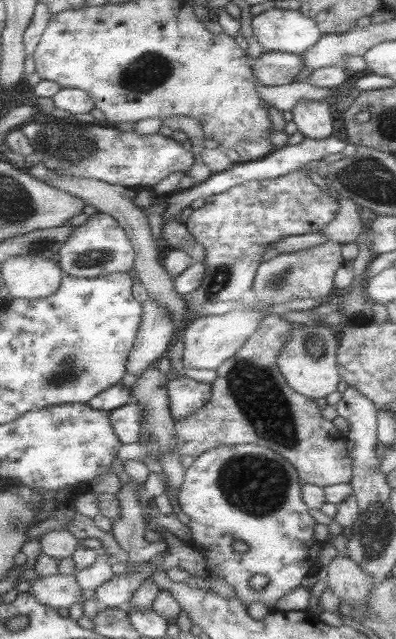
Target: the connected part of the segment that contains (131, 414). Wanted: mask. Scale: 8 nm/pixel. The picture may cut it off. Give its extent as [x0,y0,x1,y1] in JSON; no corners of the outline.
[109,401,144,444]

